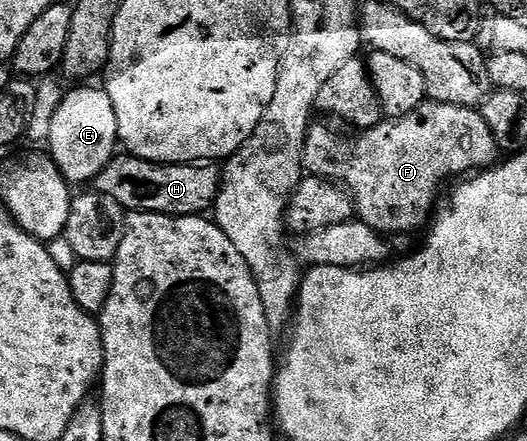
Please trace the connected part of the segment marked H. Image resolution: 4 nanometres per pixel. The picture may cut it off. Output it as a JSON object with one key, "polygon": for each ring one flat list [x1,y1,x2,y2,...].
{"polygon":[[117,155,97,175,94,189,105,197,113,197,124,211,161,213,171,217,199,217,207,214,216,204,221,172,221,166,216,163,162,165,159,161]]}

